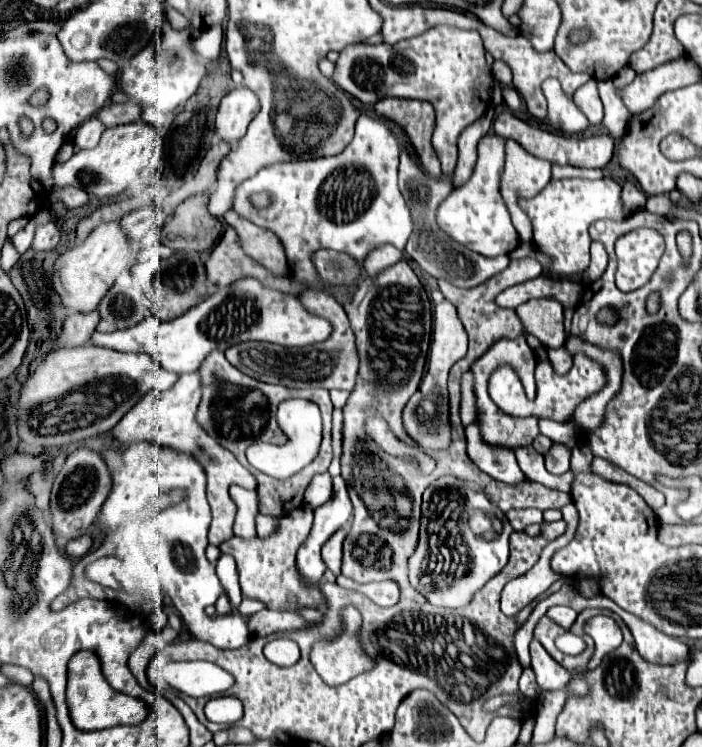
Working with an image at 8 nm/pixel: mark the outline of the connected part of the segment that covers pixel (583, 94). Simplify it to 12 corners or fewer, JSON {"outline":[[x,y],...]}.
{"outline":[[589,79],[573,95],[589,123],[601,123],[597,81]]}

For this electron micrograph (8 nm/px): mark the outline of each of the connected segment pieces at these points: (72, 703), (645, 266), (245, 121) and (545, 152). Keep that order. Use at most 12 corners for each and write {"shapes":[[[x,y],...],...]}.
{"shapes":[[[99,659],[69,661],[67,705],[75,727],[139,725],[149,707],[113,691]],[[653,229],[619,237],[617,287],[649,281],[665,251]],[[237,87],[221,99],[215,129],[237,145],[259,113],[257,95]],[[509,111],[493,129],[559,165],[603,169],[611,135],[565,137],[527,125]]]}

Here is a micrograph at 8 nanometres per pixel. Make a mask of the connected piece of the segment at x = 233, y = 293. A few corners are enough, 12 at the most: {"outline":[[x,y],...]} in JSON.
{"outline":[[243,277],[173,321],[91,343],[197,371],[243,341],[303,347],[331,323]]}

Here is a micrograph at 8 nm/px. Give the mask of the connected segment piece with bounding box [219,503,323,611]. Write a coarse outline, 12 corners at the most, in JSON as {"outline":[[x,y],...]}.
{"outline":[[307,503],[281,519],[269,539],[231,537],[245,597],[271,609],[323,607],[307,589],[295,553],[309,537]]}

